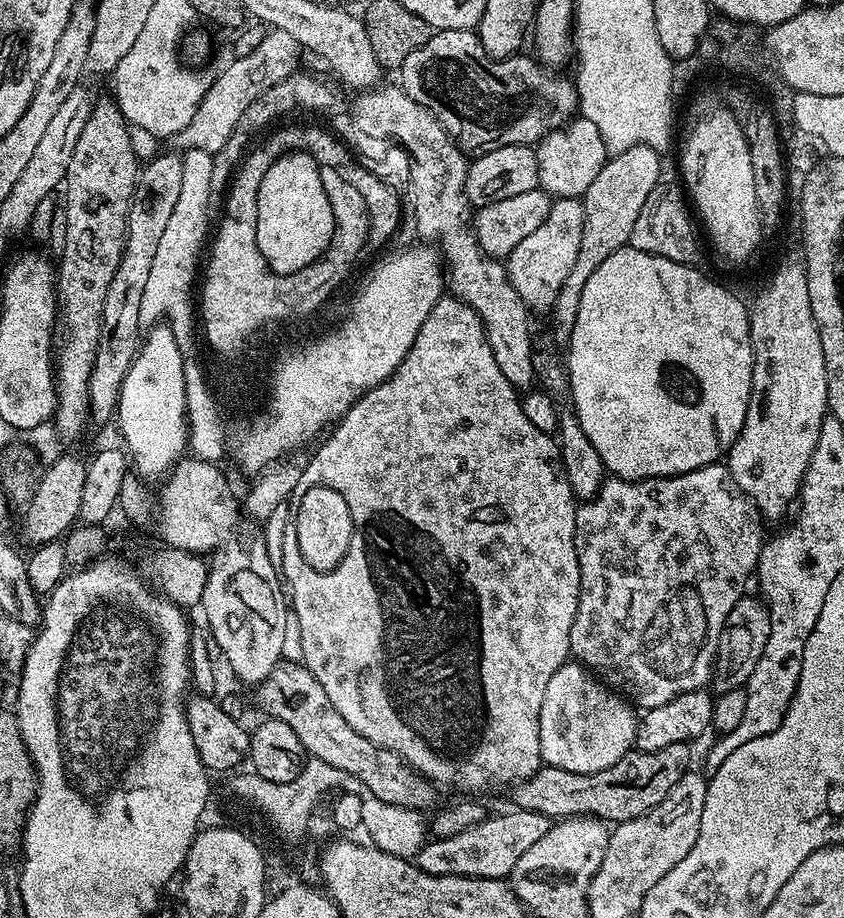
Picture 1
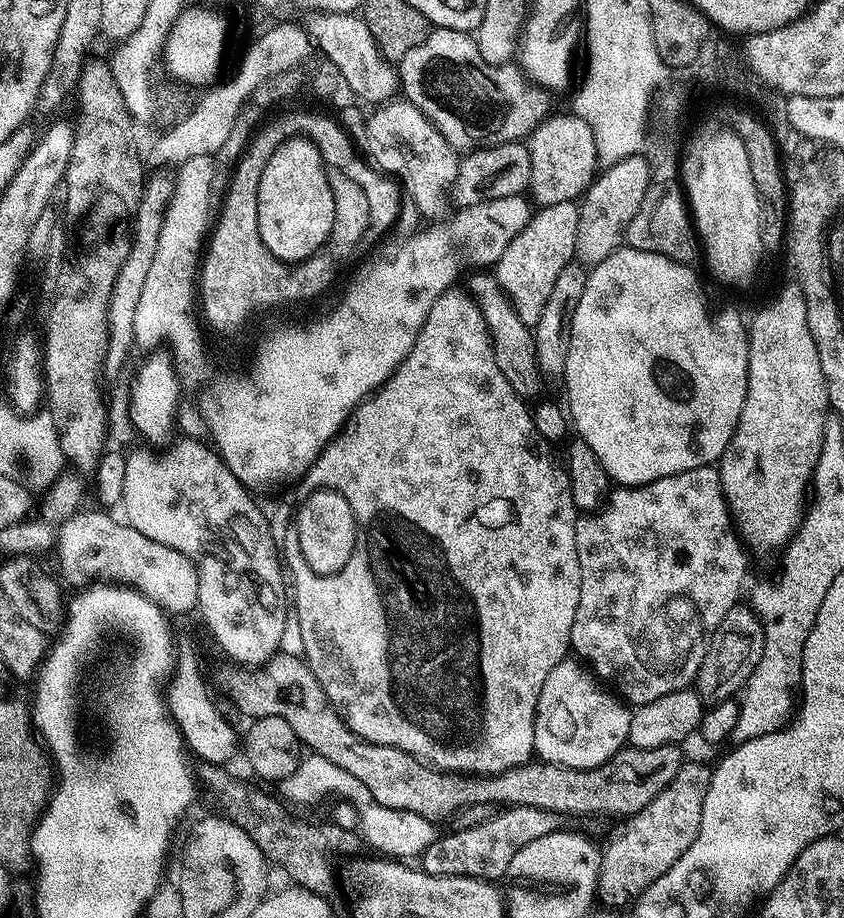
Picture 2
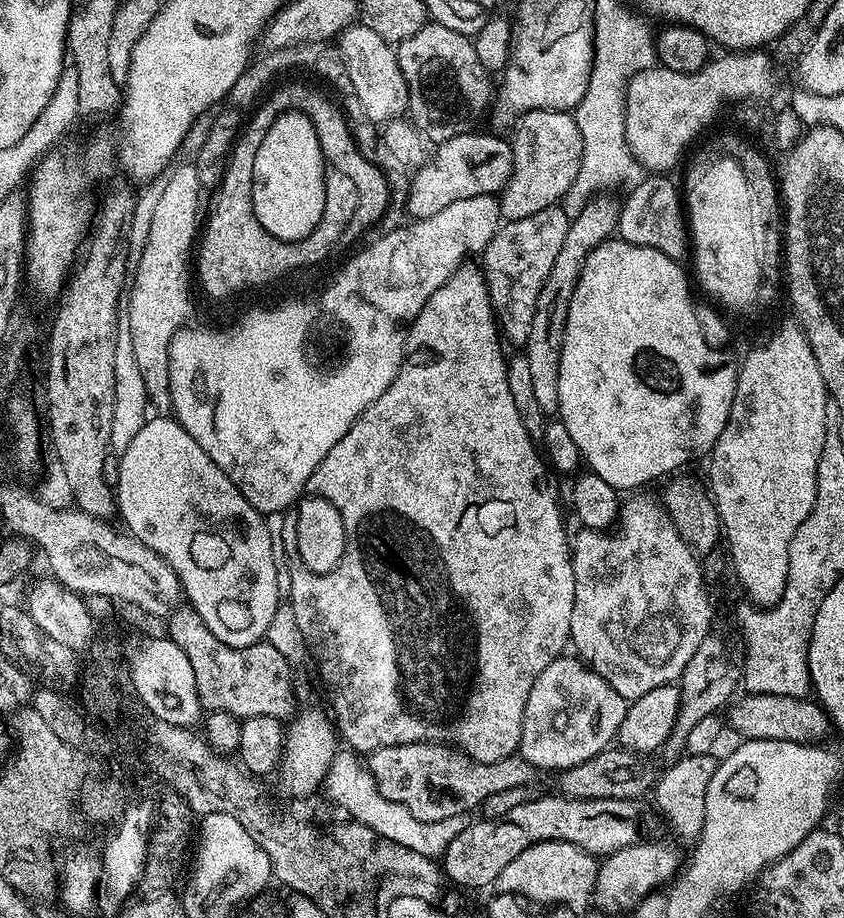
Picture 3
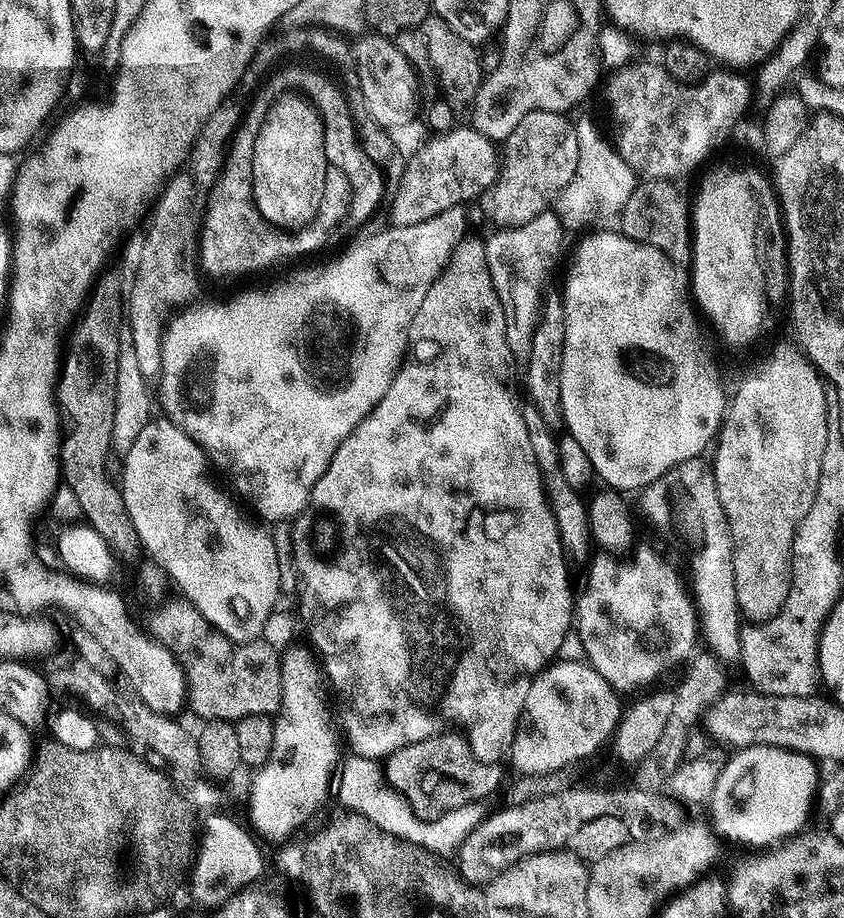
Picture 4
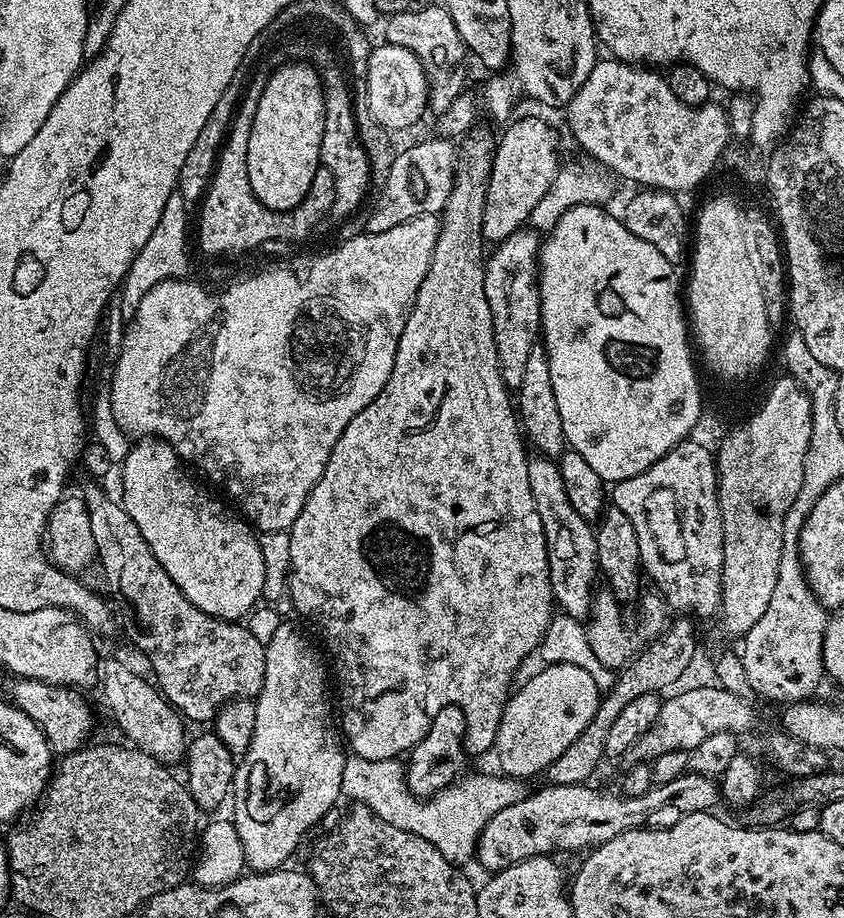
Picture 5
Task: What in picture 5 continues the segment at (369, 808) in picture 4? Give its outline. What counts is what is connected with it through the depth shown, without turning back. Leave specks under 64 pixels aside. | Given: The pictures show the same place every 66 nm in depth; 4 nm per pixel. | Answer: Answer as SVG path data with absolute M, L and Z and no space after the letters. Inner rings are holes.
M352 754L344 762L340 791L345 797L349 796L349 801L370 806L370 810L374 810L378 818L386 818L390 826L398 826L398 830L410 830L410 834L426 838L426 842L437 848L451 864L464 866L468 859L471 861L475 857L476 843L486 822L490 822L498 810L514 806L514 802L523 800L526 795L523 779L495 775L465 775L436 795L421 798L408 789L406 768L399 759L367 760Z

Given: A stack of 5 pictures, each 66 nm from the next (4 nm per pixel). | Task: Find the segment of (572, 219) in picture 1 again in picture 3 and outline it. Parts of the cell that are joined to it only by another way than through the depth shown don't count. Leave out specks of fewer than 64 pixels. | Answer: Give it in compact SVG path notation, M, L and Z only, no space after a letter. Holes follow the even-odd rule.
M563 207L538 210L538 214L525 220L505 223L484 248L482 271L488 283L488 293L492 295L492 307L496 309L499 327L509 345L527 345L538 294L554 267L554 258L558 258L562 250L562 242L566 242L569 223L570 218Z

